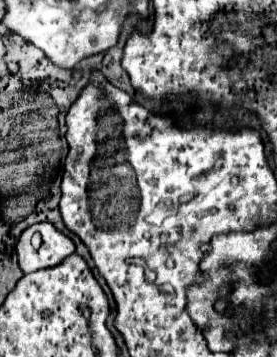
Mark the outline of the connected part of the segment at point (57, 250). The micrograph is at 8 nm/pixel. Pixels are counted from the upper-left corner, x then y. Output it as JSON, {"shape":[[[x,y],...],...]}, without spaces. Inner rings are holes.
{"shape":[[[49,222],[29,226],[19,236],[19,242],[17,242],[19,268],[23,270],[23,274],[29,274],[41,268],[53,268],[73,252],[75,252],[75,244]],[[35,234],[41,234],[41,240],[43,240],[41,248],[33,248]]]}

